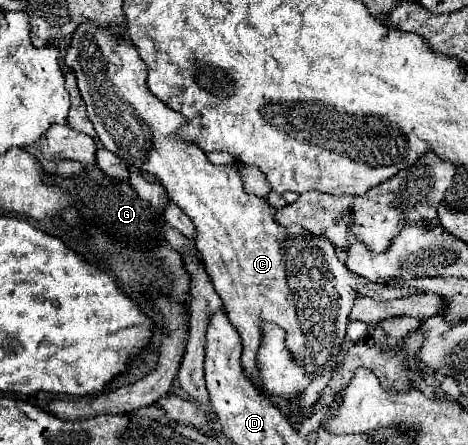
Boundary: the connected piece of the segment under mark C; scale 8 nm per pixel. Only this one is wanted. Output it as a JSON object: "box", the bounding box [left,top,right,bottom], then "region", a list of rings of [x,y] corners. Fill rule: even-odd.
{"box":[66,22,417,424],"region":[[[84,22],[72,34],[66,64],[76,72],[78,90],[102,146],[124,162],[154,174],[168,196],[196,224],[196,248],[224,302],[228,318],[242,336],[242,370],[246,378],[276,402],[292,424],[310,416],[340,364],[338,356],[356,296],[387,301],[412,296],[417,291],[368,282],[350,272],[340,262],[340,256],[336,256],[334,246],[322,240],[322,236],[310,236],[298,224],[278,224],[274,220],[274,208],[266,198],[244,192],[236,164],[216,166],[208,162],[198,144],[178,136],[178,130],[186,126],[186,118],[146,88],[146,64],[128,40],[116,38],[92,22]],[[260,322],[274,322],[286,330],[286,348],[312,378],[310,386],[294,400],[274,398],[262,386],[256,360],[262,342]]]}

